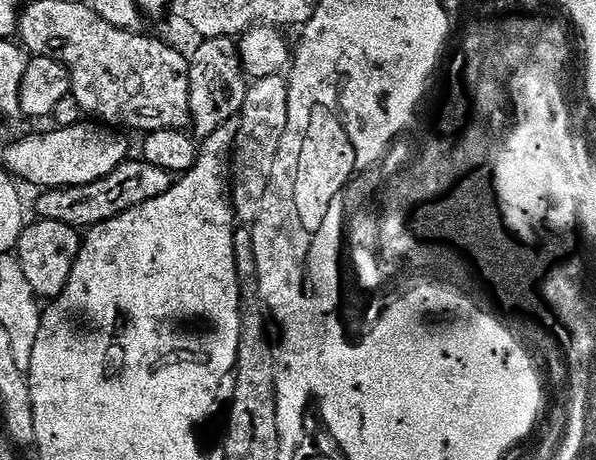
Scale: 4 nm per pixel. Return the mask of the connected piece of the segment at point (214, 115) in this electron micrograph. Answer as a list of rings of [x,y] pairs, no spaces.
[[[211,37],[202,40],[201,45],[191,53],[189,69],[189,94],[191,95],[191,125],[194,134],[207,139],[224,122],[238,116],[245,105],[246,86],[239,84],[245,79],[240,48],[230,37]]]

